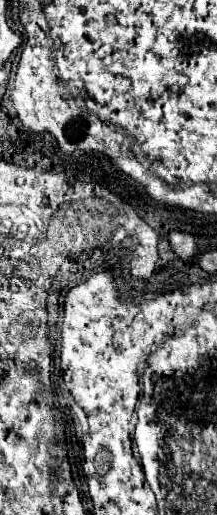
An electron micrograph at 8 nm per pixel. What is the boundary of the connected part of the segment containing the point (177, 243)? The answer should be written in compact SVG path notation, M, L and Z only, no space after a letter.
M171 229L169 231L169 243L171 243L173 251L183 261L187 261L187 259L191 259L195 255L195 241L193 241L193 237L189 233L183 233L179 229Z

